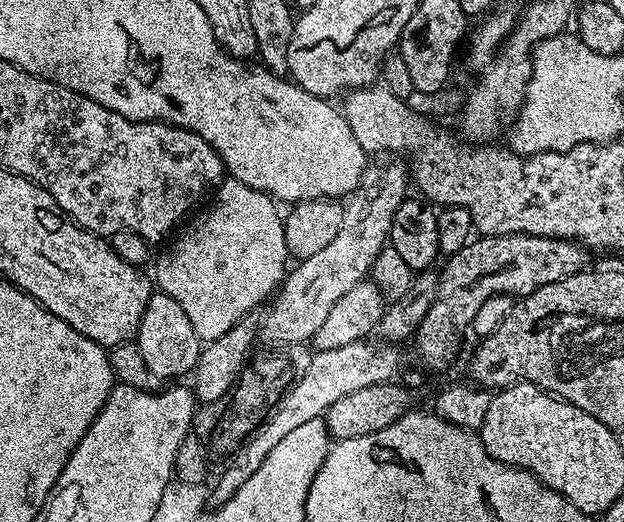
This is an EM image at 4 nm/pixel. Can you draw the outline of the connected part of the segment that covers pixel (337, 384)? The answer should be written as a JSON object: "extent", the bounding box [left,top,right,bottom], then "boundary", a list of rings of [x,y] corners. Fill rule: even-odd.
{"extent":[212,341,398,503],"boundary":[[[357,341],[348,343],[348,347],[336,347],[332,351],[317,351],[313,354],[314,358],[306,365],[306,370],[301,370],[300,376],[295,380],[294,386],[284,395],[284,399],[276,406],[274,412],[256,432],[251,435],[242,450],[235,453],[230,465],[222,473],[222,478],[218,481],[212,497],[215,502],[221,503],[228,500],[229,497],[268,459],[268,454],[279,445],[296,427],[302,426],[309,421],[319,420],[336,403],[336,399],[344,399],[344,395],[352,395],[352,391],[361,391],[364,387],[381,385],[389,382],[390,377],[398,369],[398,353],[393,344],[375,343],[370,345],[366,341]]]}

